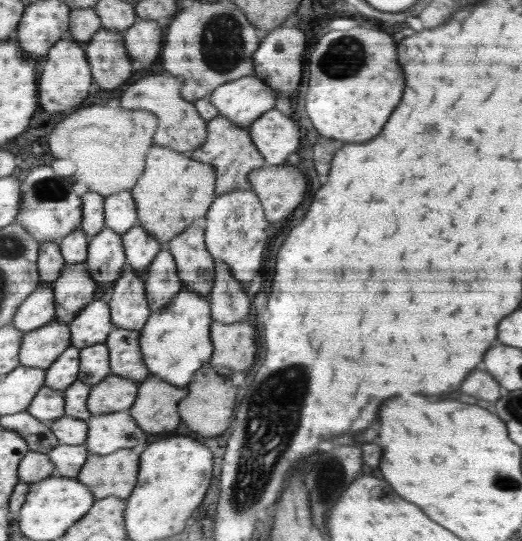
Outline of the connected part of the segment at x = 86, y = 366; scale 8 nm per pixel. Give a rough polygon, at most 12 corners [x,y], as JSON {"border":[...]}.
{"border":[[105,342],[80,349],[79,379],[91,387],[111,373]]}

